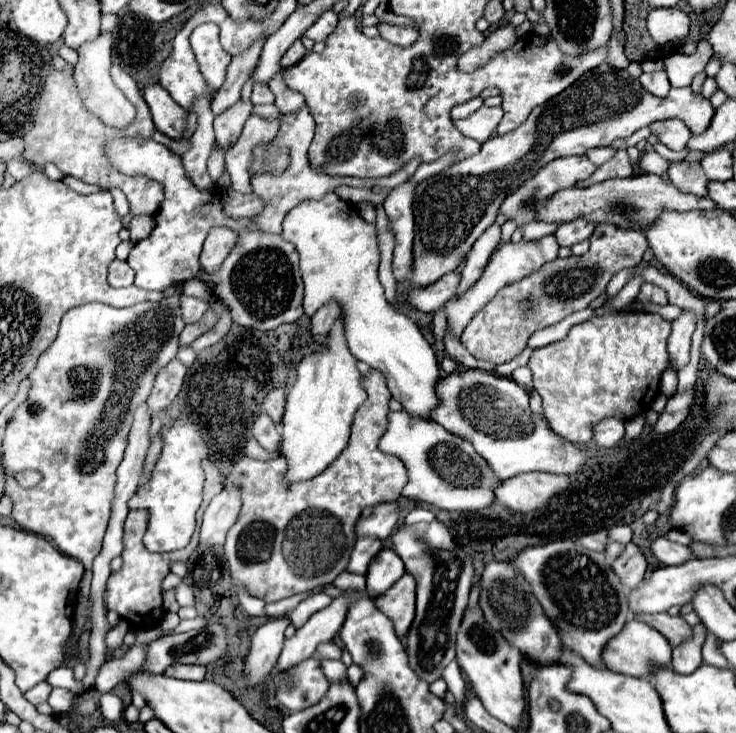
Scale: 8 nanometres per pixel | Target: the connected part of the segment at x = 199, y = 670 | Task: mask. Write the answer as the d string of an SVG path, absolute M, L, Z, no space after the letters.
M183 664L183 666L171 666L167 668L167 676L171 678L179 678L179 680L203 680L205 678L207 668L205 666L197 666L197 664Z

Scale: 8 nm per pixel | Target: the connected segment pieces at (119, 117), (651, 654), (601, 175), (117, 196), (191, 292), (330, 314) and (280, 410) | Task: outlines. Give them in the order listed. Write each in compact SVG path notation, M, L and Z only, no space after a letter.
M105 34L99 36L95 42L83 46L83 50L79 50L79 62L75 64L75 82L83 106L93 116L97 116L105 126L111 126L115 130L125 130L135 120L135 106L113 84L109 70L111 70L111 34Z
M629 620L625 628L613 636L603 650L603 664L619 674L627 676L651 676L651 666L667 666L671 662L671 646L669 642L651 626L641 620Z
M617 150L617 154L607 160L605 164L601 164L587 180L581 180L577 182L577 188L587 188L587 186L593 186L593 184L599 184L599 182L605 182L609 178L627 178L631 176L635 170L633 166L629 164L629 156L625 150Z
M109 188L109 192L111 192L113 200L115 200L115 210L117 210L117 214L123 218L123 216L129 212L129 202L127 202L125 194L123 194L119 188Z
M197 278L183 282L183 294L185 294L185 296L203 298L203 300L209 300L209 296L211 296L211 292L209 292L207 284L205 284L203 280L197 280Z
M329 302L327 306L319 308L319 312L311 318L311 334L313 336L327 336L333 328L333 324L337 322L341 310L335 302Z
M271 390L263 402L263 410L279 424L285 414L285 392L283 390Z

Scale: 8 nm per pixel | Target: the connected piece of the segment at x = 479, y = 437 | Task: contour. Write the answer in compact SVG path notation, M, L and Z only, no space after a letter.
M455 370L437 382L435 392L439 396L439 406L431 410L431 420L439 422L447 432L471 442L499 480L533 470L577 474L587 462L579 446L557 436L531 412L529 394L511 378L485 370Z

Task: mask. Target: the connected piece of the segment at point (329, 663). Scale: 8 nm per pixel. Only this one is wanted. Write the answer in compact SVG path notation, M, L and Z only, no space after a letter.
M323 660L321 666L329 682L341 682L343 678L347 678L347 666L341 660Z

